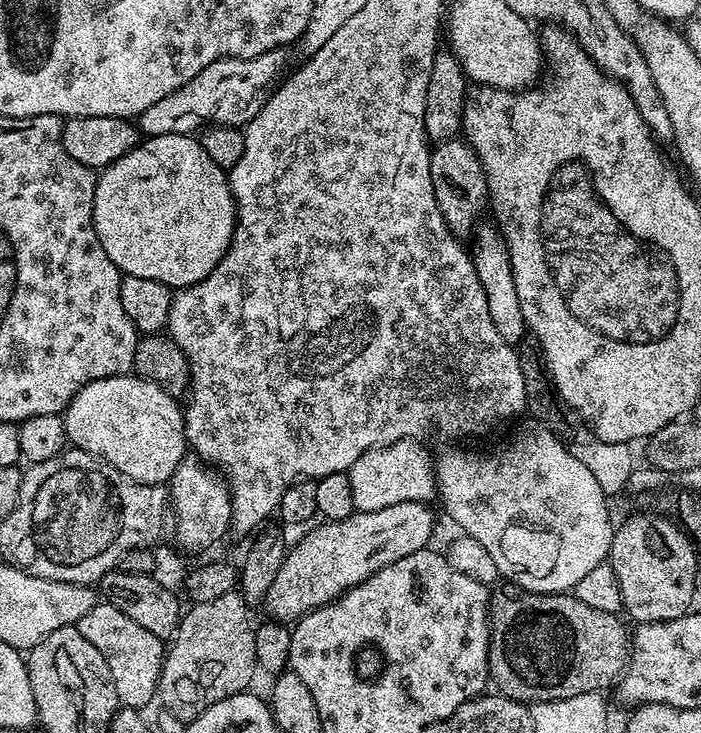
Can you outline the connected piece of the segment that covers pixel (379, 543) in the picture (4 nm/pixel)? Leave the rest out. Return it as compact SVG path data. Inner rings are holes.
M423 500L418 502L398 502L398 506L386 506L382 510L370 510L369 512L358 512L352 513L350 518L345 520L329 520L327 522L320 522L315 525L317 526L313 532L308 532L296 545L287 549L284 561L282 562L282 570L278 570L278 574L274 577L274 582L270 586L270 590L266 594L262 608L263 611L269 612L271 619L276 622L295 622L301 620L310 610L315 608L321 608L326 606L332 600L337 600L342 593L347 592L349 588L358 586L362 582L366 582L366 578L370 578L378 570L382 570L386 566L390 566L394 562L398 562L398 558L406 558L409 554L414 554L418 550L429 547L430 541L428 539L432 536L432 512L428 509L429 505Z

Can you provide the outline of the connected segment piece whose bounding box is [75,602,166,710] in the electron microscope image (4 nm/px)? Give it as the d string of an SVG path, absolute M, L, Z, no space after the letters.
M97 602L90 614L82 614L75 624L82 638L106 658L106 666L110 666L110 678L114 678L114 690L118 690L118 698L125 708L147 709L151 700L155 701L160 687L160 675L164 665L166 651L165 641L160 640L150 630L138 626L134 618L122 614L113 604Z

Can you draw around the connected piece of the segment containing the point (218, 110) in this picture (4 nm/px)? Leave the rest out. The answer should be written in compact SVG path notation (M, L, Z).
M275 48L266 54L258 54L254 58L224 56L220 60L210 62L210 66L206 66L206 70L198 74L198 78L174 90L174 94L166 94L166 98L154 102L154 106L142 110L142 114L138 117L141 133L145 137L162 134L186 136L193 131L192 116L197 116L200 120L208 120L204 122L212 124L233 126L249 124L268 100L273 89L277 87L285 71L284 63L288 60L286 53L284 48Z

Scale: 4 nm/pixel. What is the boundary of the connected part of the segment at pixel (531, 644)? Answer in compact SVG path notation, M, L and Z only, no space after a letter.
M513 587L512 592L500 592L490 600L490 646L488 647L488 674L491 683L496 684L495 691L501 696L509 696L511 700L519 700L529 706L542 703L545 700L558 700L573 698L578 694L590 694L591 692L603 693L604 688L611 689L619 681L630 659L630 632L624 629L624 624L617 613L606 610L594 610L594 606L586 606L574 594L566 592L527 592L525 588Z

